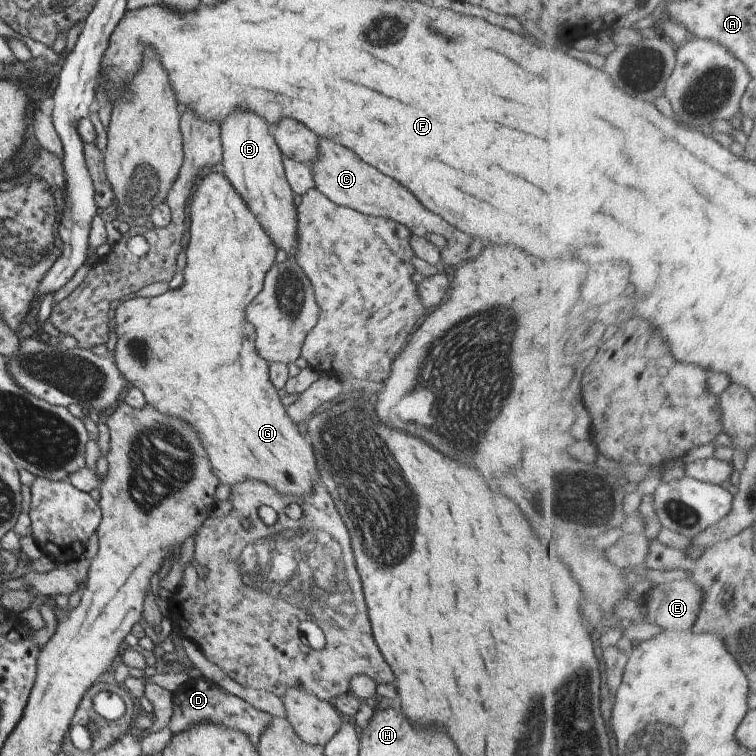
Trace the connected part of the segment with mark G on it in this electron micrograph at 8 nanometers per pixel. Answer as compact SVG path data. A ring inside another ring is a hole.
M209 172L208 176L202 178L202 182L193 188L192 198L189 206L189 241L184 250L187 264L182 269L183 284L179 288L168 289L163 294L154 297L135 297L129 300L121 301L114 305L115 317L114 333L116 334L116 343L114 351L110 354L111 359L119 371L119 374L125 381L133 386L137 386L138 390L142 392L144 401L155 407L158 411L161 410L163 414L173 414L177 418L186 423L191 424L199 438L201 438L201 446L205 446L205 452L209 456L211 462L211 470L213 474L219 478L220 484L226 484L231 487L235 483L241 482L245 479L257 479L263 481L265 484L272 486L278 493L284 495L302 495L310 493L314 484L319 482L315 481L315 475L318 476L316 471L315 459L313 451L311 450L309 440L306 437L300 436L297 431L296 424L285 414L284 406L279 402L277 390L271 384L268 377L268 363L265 362L254 349L253 346L253 326L249 322L245 322L243 310L245 306L251 302L251 298L261 290L262 282L265 273L271 268L275 262L275 248L269 240L268 234L261 228L257 222L254 214L247 208L247 205L241 200L241 197L235 192L230 182L219 173Z

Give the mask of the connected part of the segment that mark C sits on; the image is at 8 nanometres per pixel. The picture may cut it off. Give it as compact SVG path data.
M318 138L320 157L314 163L309 163L312 168L315 188L320 190L332 203L346 207L364 215L383 217L394 220L396 223L406 226L411 233L424 237L430 232L439 234L445 239L445 246L440 250L440 266L455 266L463 260L475 258L481 248L481 240L475 240L475 252L467 252L471 246L471 236L461 234L459 230L451 228L445 220L425 210L417 198L405 190L401 184L397 184L391 178L385 178L376 168L363 162L353 152L329 139Z

